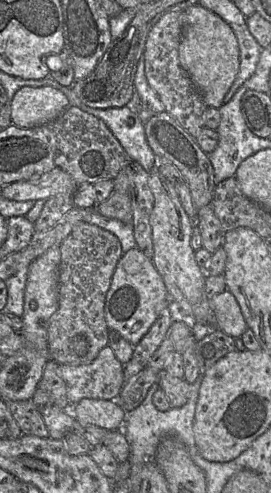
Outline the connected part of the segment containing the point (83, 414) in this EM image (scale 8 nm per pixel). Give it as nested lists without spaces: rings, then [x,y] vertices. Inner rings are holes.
[[[83,398],[72,406],[72,415],[81,425],[96,425],[116,430],[123,422],[126,411],[117,400]]]

